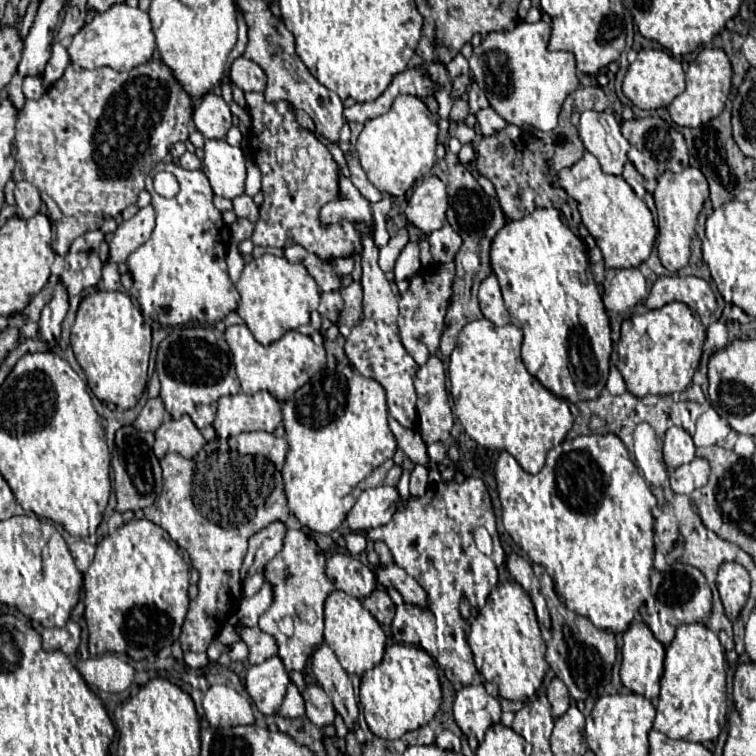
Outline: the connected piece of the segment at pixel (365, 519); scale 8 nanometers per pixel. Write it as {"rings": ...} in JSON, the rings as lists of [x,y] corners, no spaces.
{"rings":[[[381,484],[377,488],[367,488],[357,498],[355,506],[347,514],[347,524],[355,532],[367,532],[371,528],[383,526],[391,520],[393,512],[397,510],[399,494],[395,486]]]}

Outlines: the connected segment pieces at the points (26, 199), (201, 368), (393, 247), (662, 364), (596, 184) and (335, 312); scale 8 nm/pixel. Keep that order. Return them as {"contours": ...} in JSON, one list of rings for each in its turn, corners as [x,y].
{"contours":[[[[17,182],[15,200],[17,200],[17,208],[19,208],[21,218],[31,218],[41,210],[39,190],[31,182]]],[[[181,328],[179,332],[169,334],[157,352],[157,374],[167,412],[173,418],[189,414],[199,430],[213,424],[217,400],[221,396],[241,392],[229,346],[225,340],[219,340],[211,328]]],[[[399,230],[395,236],[391,236],[391,240],[381,248],[379,252],[379,266],[383,272],[393,270],[397,256],[401,254],[401,250],[405,248],[405,244],[409,242],[409,232],[407,230]]],[[[671,302],[659,310],[647,310],[645,314],[625,318],[617,344],[617,368],[625,378],[627,390],[637,398],[647,394],[683,392],[691,384],[691,378],[699,366],[703,340],[705,326],[683,302]]],[[[585,152],[577,164],[559,172],[557,182],[571,198],[575,198],[583,224],[601,248],[607,268],[631,268],[649,258],[657,236],[653,214],[621,176],[605,174],[597,158]]],[[[323,292],[321,294],[321,304],[319,304],[319,314],[323,318],[329,318],[333,324],[337,324],[339,312],[343,308],[343,298],[339,292]]]]}

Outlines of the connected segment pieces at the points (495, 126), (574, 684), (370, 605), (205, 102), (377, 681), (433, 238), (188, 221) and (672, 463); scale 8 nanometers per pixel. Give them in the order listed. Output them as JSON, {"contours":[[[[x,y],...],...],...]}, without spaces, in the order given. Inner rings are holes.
{"contours":[[[[483,108],[477,114],[477,122],[481,126],[483,136],[495,136],[499,130],[503,130],[503,126],[507,126],[507,122],[493,110],[493,108]]],[[[533,564],[533,570],[537,576],[541,576],[541,594],[547,600],[547,606],[551,610],[551,634],[553,640],[547,644],[547,662],[553,668],[553,672],[557,674],[557,678],[561,678],[573,700],[577,700],[579,704],[585,702],[587,696],[599,696],[605,688],[605,684],[609,684],[611,680],[611,668],[617,656],[617,638],[613,632],[607,630],[599,630],[591,624],[589,618],[583,618],[571,610],[567,610],[567,606],[557,598],[555,590],[553,590],[553,580],[551,576],[543,570],[543,566]]],[[[381,584],[363,600],[363,606],[377,618],[379,624],[385,624],[385,626],[389,626],[395,616],[395,604],[391,602],[387,590]]],[[[211,92],[195,106],[193,122],[205,138],[225,138],[227,130],[231,128],[229,104]]],[[[387,646],[381,664],[361,676],[359,702],[363,706],[363,716],[369,730],[379,738],[397,740],[405,732],[421,728],[433,720],[441,706],[441,684],[435,660],[417,646]]],[[[445,222],[443,228],[435,230],[431,236],[429,236],[429,242],[431,242],[431,254],[433,254],[433,260],[439,264],[439,262],[450,262],[451,259],[461,248],[463,240],[459,238],[459,234]]],[[[157,164],[145,178],[145,190],[151,194],[151,206],[157,214],[157,224],[151,238],[127,258],[127,268],[133,278],[129,294],[137,298],[141,312],[163,326],[185,322],[201,322],[213,326],[229,312],[237,310],[239,292],[231,284],[225,264],[229,244],[229,226],[221,220],[221,212],[213,206],[213,190],[203,170],[185,170],[177,164]],[[159,170],[171,172],[179,180],[179,194],[171,200],[153,190],[153,174]]],[[[671,426],[665,434],[663,456],[665,456],[665,464],[669,470],[675,470],[677,466],[691,462],[695,458],[693,438],[683,428]]]]}

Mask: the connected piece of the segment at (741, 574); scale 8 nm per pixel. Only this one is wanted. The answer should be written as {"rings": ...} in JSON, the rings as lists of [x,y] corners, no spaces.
{"rings":[[[723,562],[717,574],[717,590],[727,616],[737,618],[749,596],[749,572],[737,562]]]}

